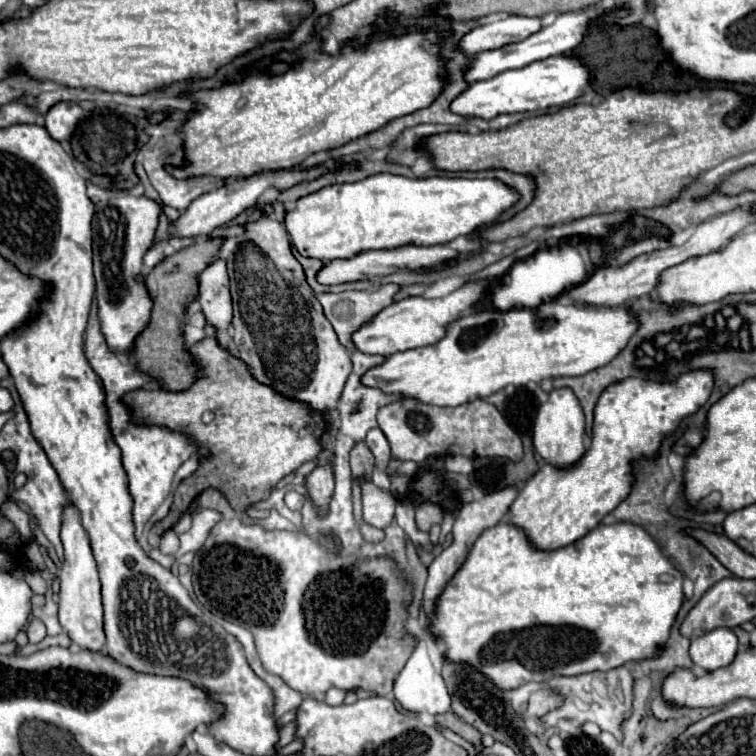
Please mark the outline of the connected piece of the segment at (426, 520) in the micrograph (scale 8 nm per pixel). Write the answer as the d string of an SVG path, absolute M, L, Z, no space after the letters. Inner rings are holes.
M425 502L425 504L421 504L421 508L417 508L417 512L415 512L415 524L417 524L419 530L429 532L429 528L431 528L433 524L443 522L443 516L445 516L445 512L443 512L443 508L441 508L439 504L435 504L435 502Z

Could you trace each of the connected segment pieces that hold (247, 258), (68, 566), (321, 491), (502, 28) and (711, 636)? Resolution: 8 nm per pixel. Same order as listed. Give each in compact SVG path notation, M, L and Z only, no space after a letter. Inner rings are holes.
M261 214L259 220L247 224L245 242L237 246L231 260L227 270L231 278L237 356L259 382L335 420L337 398L351 374L351 354L339 342L315 292L307 284L305 272L291 252L285 226Z
M67 504L63 510L61 524L61 542L65 548L65 560L59 570L61 592L59 592L59 622L67 630L73 644L85 650L99 652L105 644L103 634L103 606L101 606L101 582L97 572L97 562L93 558L93 550L89 544L89 534L81 526L79 510L73 504Z
M325 448L319 454L319 466L309 472L305 476L305 486L309 490L311 500L321 508L321 512L325 512L327 502L333 494L333 470L331 470L331 458L333 454L329 452L329 448Z
M511 16L499 22L485 22L475 26L461 40L461 50L465 54L479 54L481 50L497 50L501 46L521 42L529 34L541 30L541 18Z
M715 628L701 638L691 642L691 660L695 666L713 672L717 668L729 666L737 656L739 642L733 630L729 628Z

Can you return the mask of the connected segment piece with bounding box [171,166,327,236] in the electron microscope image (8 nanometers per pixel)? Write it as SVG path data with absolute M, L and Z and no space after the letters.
M313 166L309 170L297 170L297 168L291 168L291 170L277 170L277 172L259 172L259 174L253 174L249 178L237 178L235 182L227 184L227 186L221 186L213 192L207 192L203 194L201 198L193 200L191 206L181 214L181 218L177 222L171 224L171 228L175 230L177 236L201 236L201 234L209 234L211 230L231 222L233 218L237 218L241 212L253 208L259 200L259 196L267 190L267 188L275 188L275 190L287 190L287 188L293 188L297 184L303 184L303 182L311 182L311 180L317 180L321 176L327 174L327 168L325 166Z

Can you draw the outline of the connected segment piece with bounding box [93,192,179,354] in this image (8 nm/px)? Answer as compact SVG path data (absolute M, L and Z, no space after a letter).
M127 192L107 194L95 204L93 218L93 270L97 282L97 306L101 334L107 346L115 354L131 354L135 338L145 330L151 318L153 300L143 282L143 256L153 244L159 212L169 214L169 220L177 220L179 212L169 206L157 206L145 196L129 196Z

